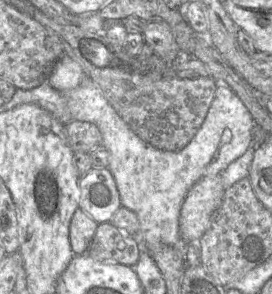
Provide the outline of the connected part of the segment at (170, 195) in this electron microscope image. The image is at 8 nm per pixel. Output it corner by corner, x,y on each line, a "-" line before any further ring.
86,77
76,88
65,93
71,120
89,122
97,126
102,136
102,146
109,152
107,168
112,173
121,200
121,206
132,210
140,224
140,239
144,244
167,244
179,248
186,256
187,244
179,230
179,217
182,204
192,186
201,179
221,174
230,163
242,156
252,142
253,119
228,85
219,85
207,115
196,135
189,144
178,152
162,151
141,140
119,116
104,97
99,86

